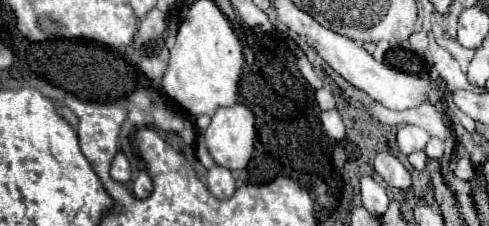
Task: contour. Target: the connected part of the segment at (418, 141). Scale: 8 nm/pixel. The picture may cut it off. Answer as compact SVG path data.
M404 125L398 129L396 145L404 155L410 155L414 151L424 151L428 139L430 139L430 135L424 129L420 129L416 125Z

